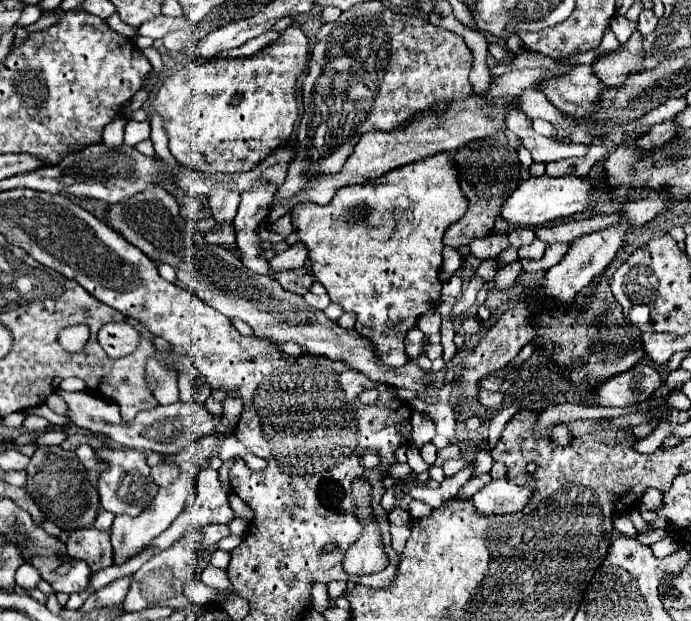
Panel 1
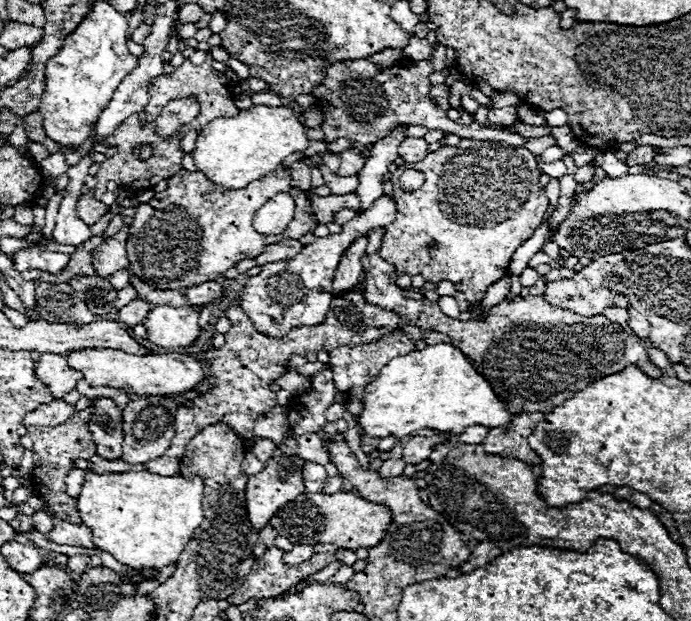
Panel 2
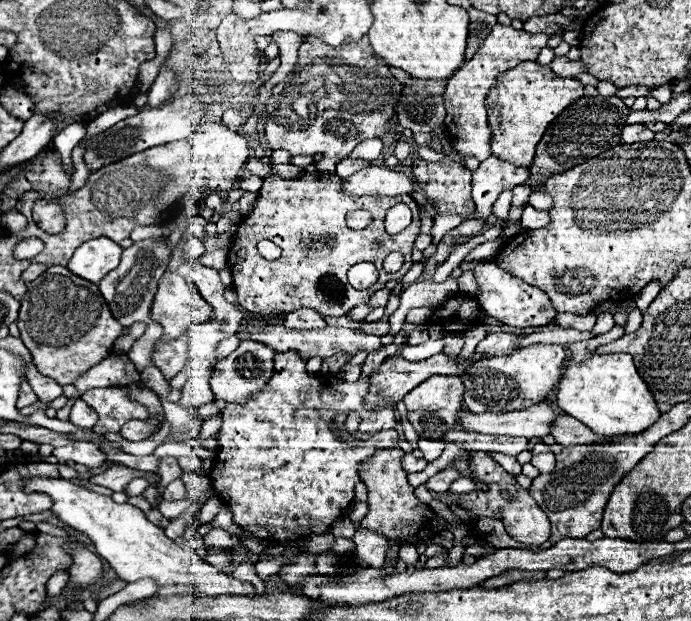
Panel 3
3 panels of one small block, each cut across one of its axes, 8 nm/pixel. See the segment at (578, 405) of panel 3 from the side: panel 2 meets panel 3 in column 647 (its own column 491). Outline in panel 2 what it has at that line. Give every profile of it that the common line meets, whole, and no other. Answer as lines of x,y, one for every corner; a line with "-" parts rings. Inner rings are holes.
436,344
436,346
426,346
424,350
416,350
408,356
394,358
386,368
382,368
380,376
374,378
364,390
364,410
360,416
356,416
356,422
360,434
366,432
370,436
380,436
380,438
394,434
396,438
404,438
420,428
450,432
452,436
458,436
466,428
476,424
486,428
502,428
510,424
512,418
514,414
506,410
506,402
494,392
490,382
474,368
474,364
468,360
466,354
458,352
458,348
452,344

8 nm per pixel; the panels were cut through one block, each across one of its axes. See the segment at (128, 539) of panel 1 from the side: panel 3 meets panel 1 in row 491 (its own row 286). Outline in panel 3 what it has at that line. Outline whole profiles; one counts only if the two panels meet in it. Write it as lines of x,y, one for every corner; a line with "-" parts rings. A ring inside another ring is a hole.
162,276
152,304
152,318
164,326
164,340
176,340
192,324
210,322
212,310
184,276

